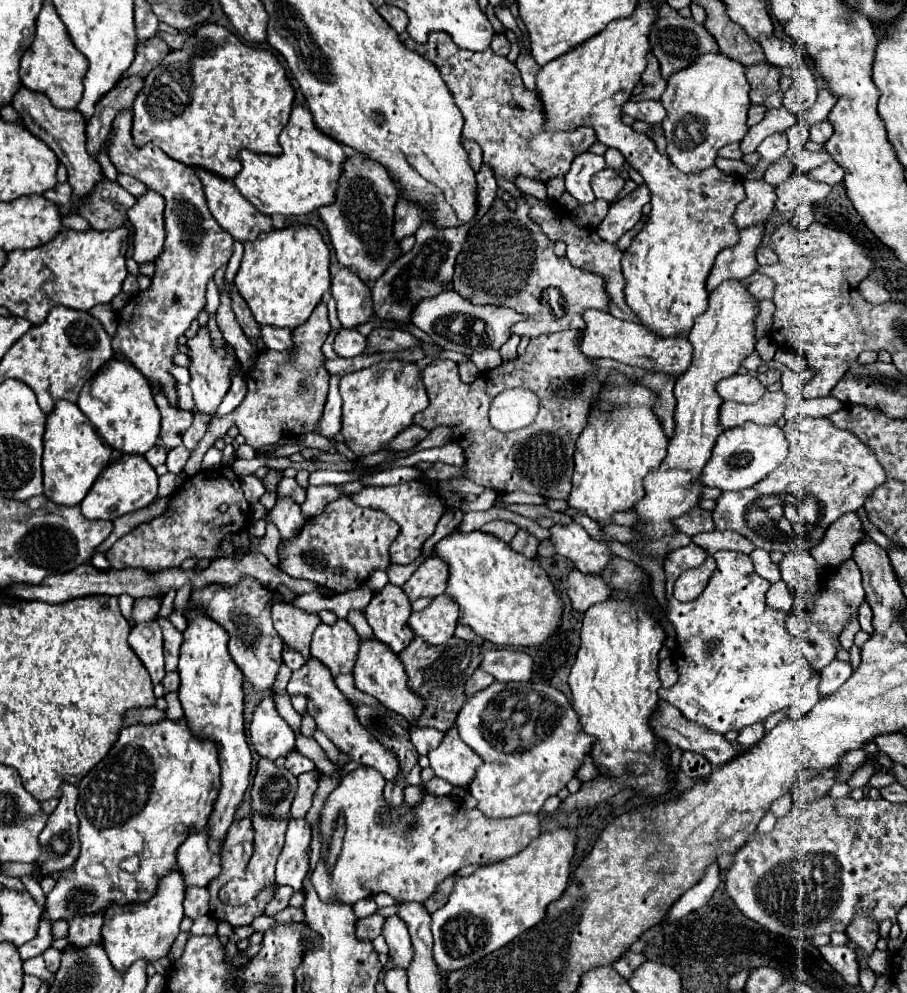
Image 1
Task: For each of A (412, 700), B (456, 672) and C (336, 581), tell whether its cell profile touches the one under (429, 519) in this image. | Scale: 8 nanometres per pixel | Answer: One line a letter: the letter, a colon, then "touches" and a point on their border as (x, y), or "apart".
A: apart
B: apart
C: touches (387, 516)

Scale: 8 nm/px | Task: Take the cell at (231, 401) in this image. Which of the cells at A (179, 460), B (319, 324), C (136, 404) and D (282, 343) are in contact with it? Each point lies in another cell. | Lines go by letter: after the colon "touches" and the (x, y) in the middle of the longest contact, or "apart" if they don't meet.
A: apart
B: touches (240, 402)
C: apart
D: apart

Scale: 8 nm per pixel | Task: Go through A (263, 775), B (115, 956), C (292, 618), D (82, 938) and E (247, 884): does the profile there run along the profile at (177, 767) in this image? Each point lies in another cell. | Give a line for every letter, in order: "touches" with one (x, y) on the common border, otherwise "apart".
A: apart
B: touches (144, 900)
C: apart
D: touches (86, 913)
E: apart

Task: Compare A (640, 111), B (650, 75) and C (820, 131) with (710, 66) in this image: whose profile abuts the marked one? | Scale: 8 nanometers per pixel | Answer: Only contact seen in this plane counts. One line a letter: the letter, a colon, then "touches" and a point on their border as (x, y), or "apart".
A: touches (665, 109)
B: touches (664, 90)
C: apart

